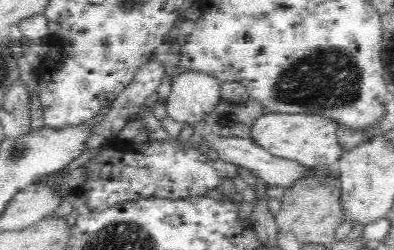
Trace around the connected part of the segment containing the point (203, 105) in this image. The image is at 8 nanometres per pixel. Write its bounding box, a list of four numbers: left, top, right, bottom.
[166,75,221,124]

